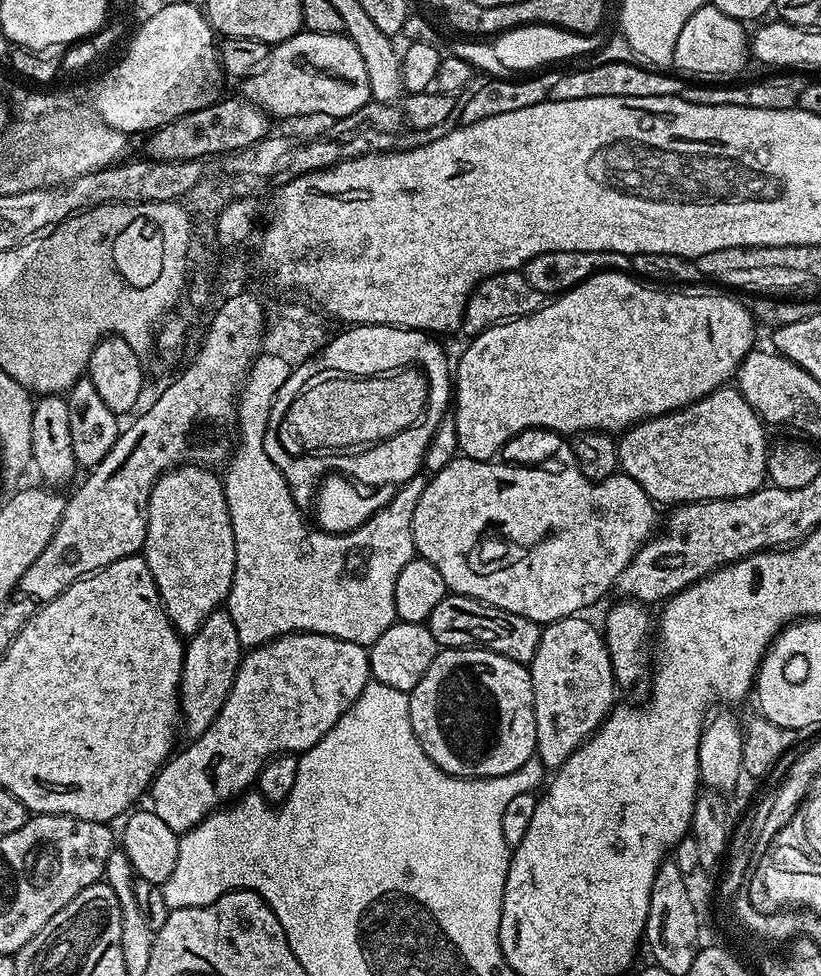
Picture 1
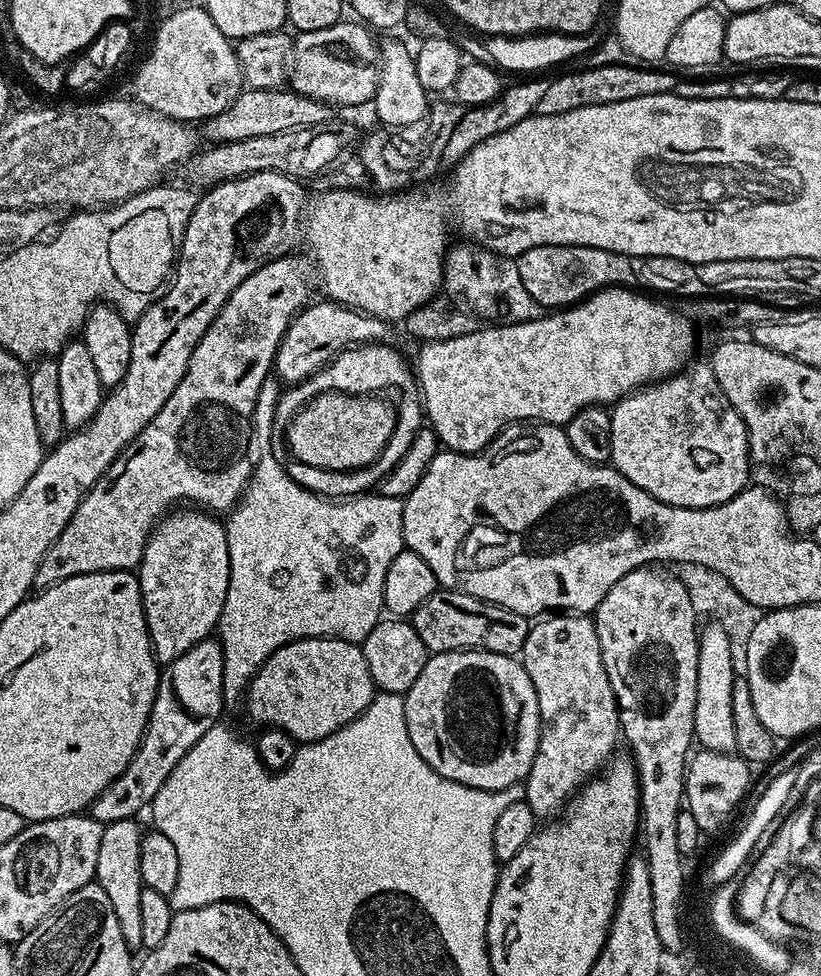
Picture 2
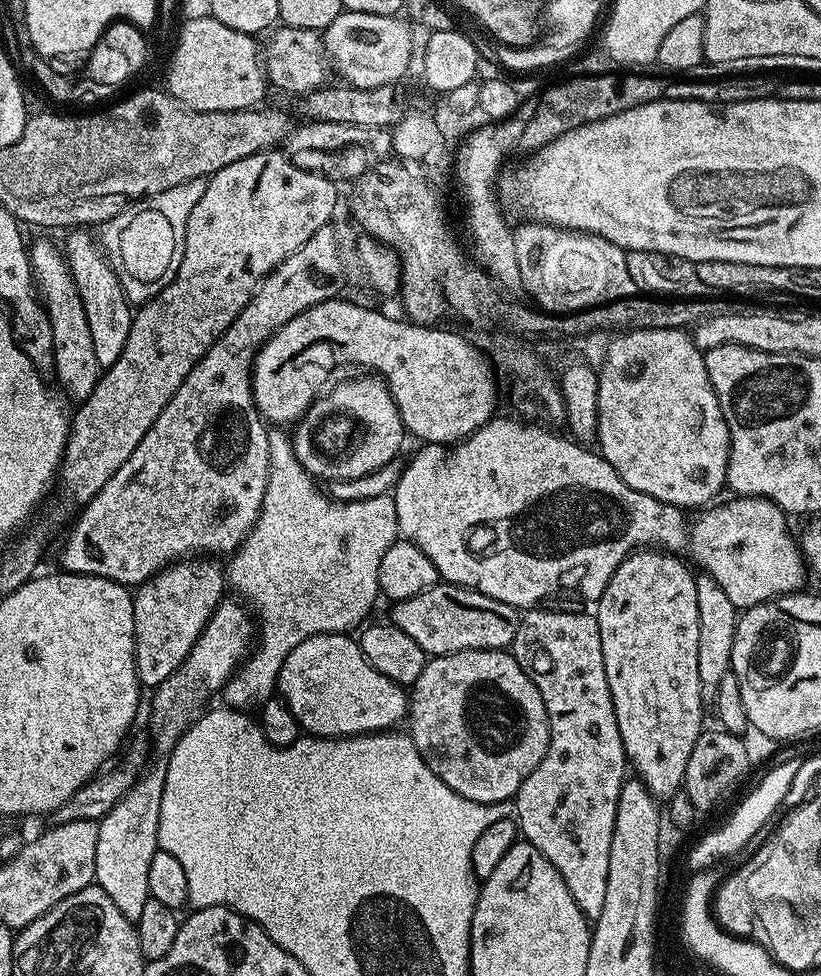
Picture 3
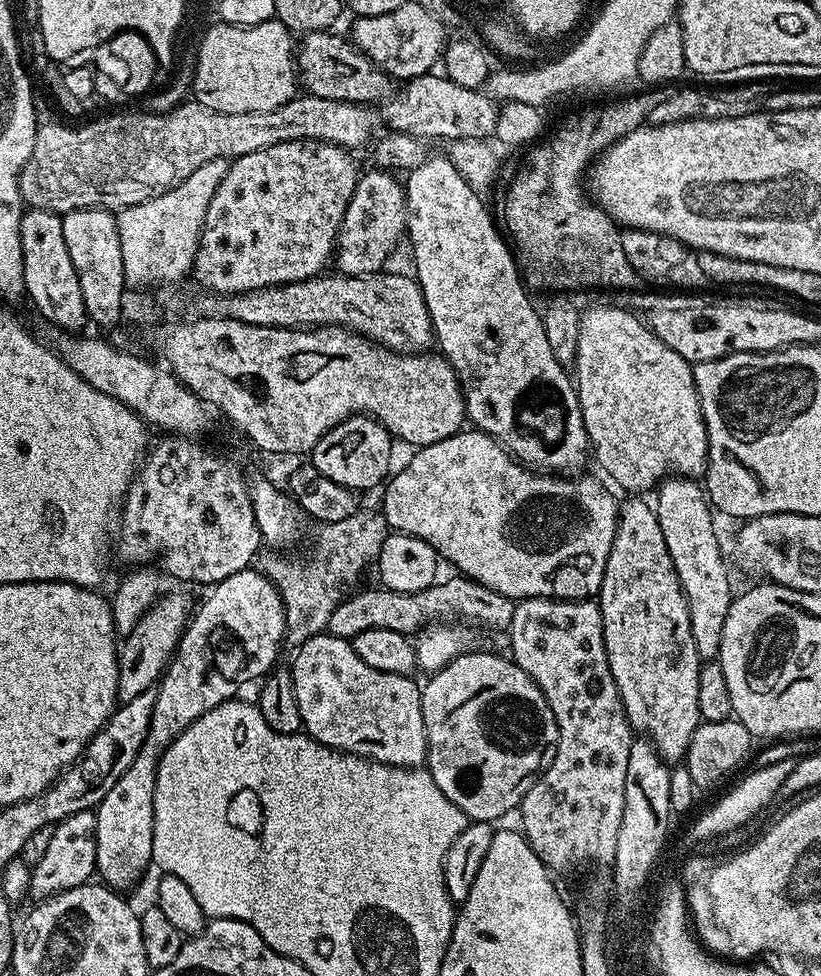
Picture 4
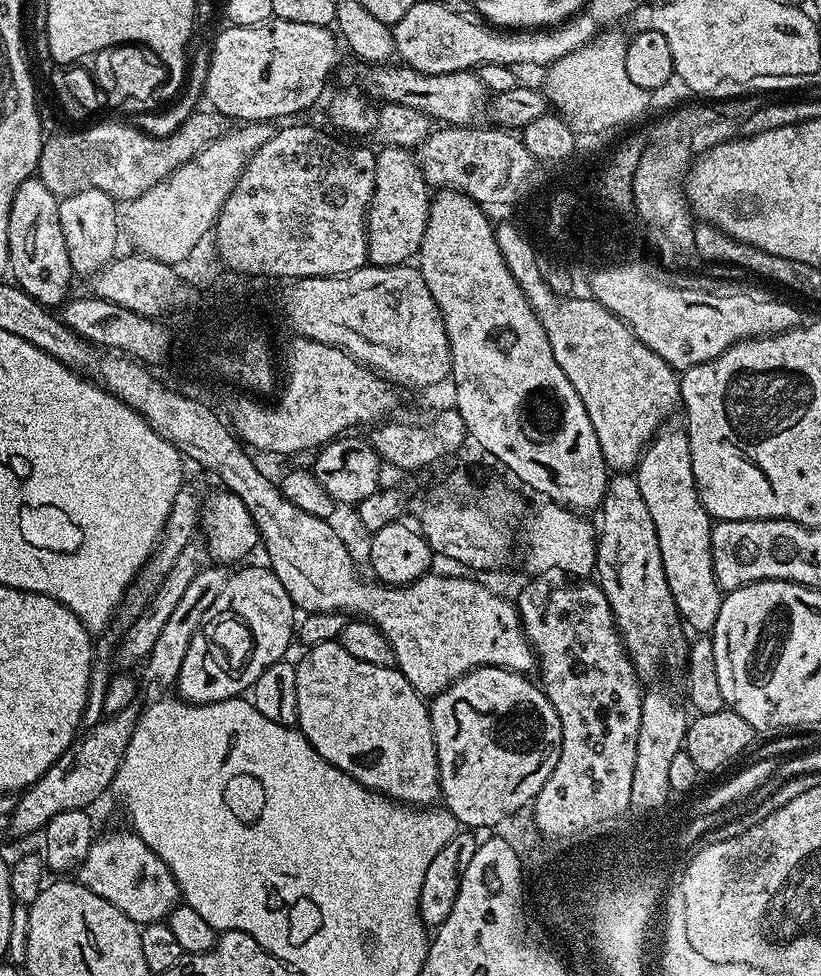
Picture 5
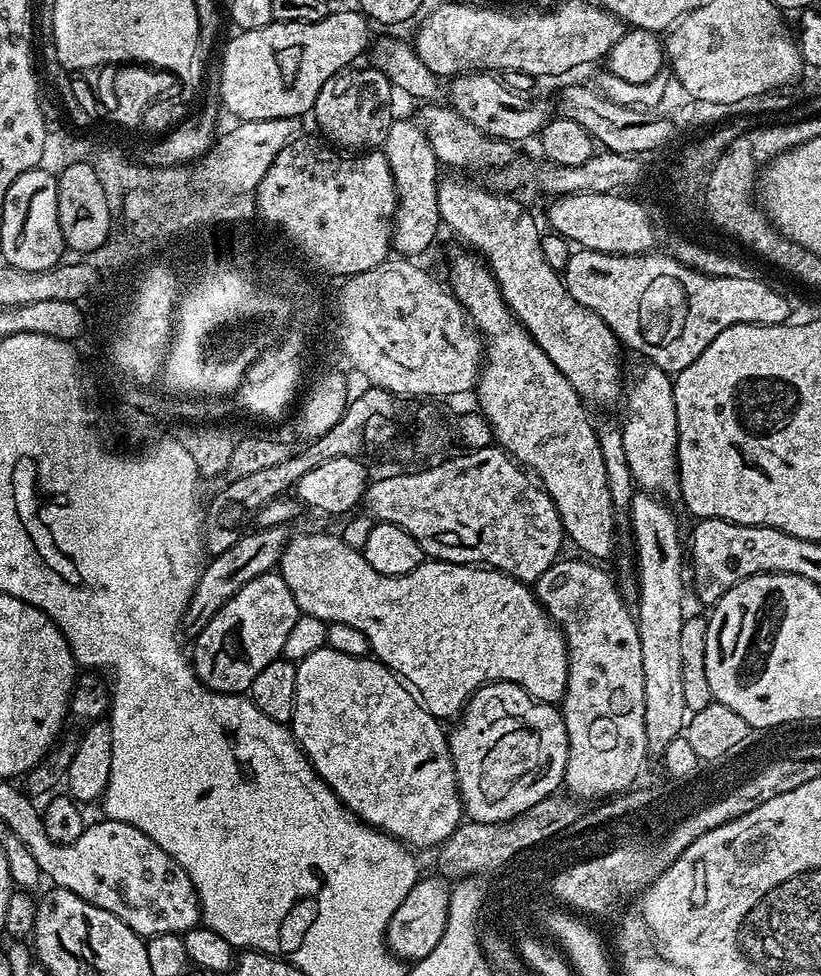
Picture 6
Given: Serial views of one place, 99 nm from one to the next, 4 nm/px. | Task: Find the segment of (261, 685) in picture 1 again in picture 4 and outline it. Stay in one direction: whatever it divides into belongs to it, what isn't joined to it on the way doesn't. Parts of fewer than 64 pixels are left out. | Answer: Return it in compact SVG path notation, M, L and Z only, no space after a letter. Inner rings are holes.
M312 636L295 652L290 671L294 678L294 698L298 698L298 714L302 714L302 728L307 735L336 752L365 756L367 760L393 764L395 768L411 770L425 763L428 743L426 726L422 722L421 685L415 684L412 676L386 674L374 670L374 666L366 666L366 662L354 654L351 643L340 636Z

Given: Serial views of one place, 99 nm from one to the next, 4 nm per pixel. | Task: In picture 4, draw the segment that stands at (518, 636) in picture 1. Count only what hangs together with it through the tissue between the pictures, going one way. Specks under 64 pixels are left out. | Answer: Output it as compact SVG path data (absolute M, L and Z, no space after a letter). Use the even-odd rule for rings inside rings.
M456 574L453 577L453 580L441 579L421 592L392 592L383 586L361 587L341 600L334 614L330 614L327 635L340 636L343 640L351 641L353 636L362 634L362 630L375 628L416 634L429 622L444 622L449 618L467 622L472 626L481 624L484 628L507 629L511 625L516 609L513 600L482 586L476 580L469 580L466 576Z

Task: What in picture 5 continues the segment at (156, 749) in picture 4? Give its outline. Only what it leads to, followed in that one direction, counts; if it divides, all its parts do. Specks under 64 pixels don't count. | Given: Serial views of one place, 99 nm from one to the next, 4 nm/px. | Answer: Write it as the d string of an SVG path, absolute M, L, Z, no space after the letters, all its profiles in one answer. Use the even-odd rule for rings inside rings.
M244 568L229 575L222 594L214 606L206 610L202 626L190 638L190 650L182 662L175 687L189 704L209 704L243 697L252 684L274 662L289 655L288 647L294 644L294 629L298 624L298 609L290 594L272 569Z

